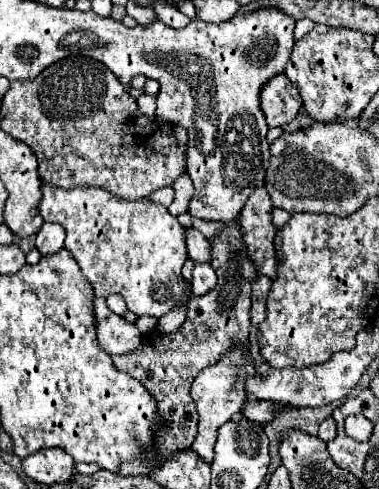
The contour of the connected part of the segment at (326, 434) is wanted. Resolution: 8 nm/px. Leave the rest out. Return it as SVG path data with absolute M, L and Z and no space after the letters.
M327 416L327 418L321 422L321 426L319 426L319 438L325 440L325 442L329 442L329 440L335 438L335 432L337 432L337 424L335 424L333 416Z

